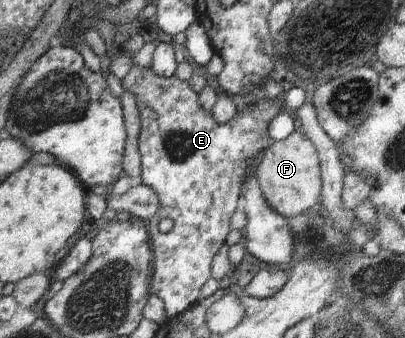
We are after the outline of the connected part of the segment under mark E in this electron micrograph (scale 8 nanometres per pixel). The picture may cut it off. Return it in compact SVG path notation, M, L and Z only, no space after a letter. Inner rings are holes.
M135 64L120 82L125 91L135 95L141 120L138 135L141 174L137 181L153 189L160 201L156 216L149 220L147 226L153 254L150 293L163 300L165 311L172 318L197 303L200 289L212 277L213 256L226 243L226 237L232 230L231 216L240 208L244 173L249 167L257 167L262 151L272 143L267 126L273 116L277 112L289 111L283 101L287 86L284 85L285 90L280 97L270 100L261 95L255 106L245 107L226 124L218 124L212 112L205 111L198 104L198 93L191 89L189 82L181 81L176 75L164 78L151 68ZM161 219L173 221L173 227L167 233L161 233L158 228Z

